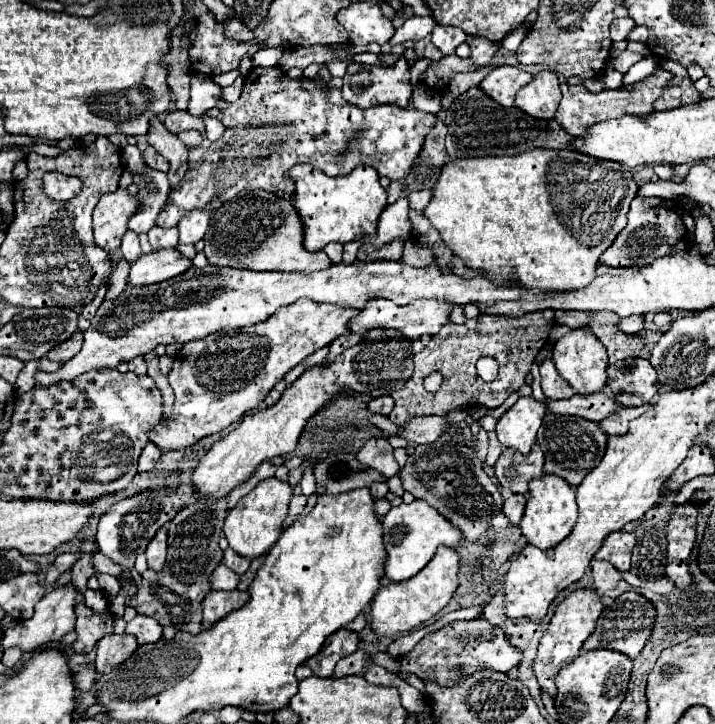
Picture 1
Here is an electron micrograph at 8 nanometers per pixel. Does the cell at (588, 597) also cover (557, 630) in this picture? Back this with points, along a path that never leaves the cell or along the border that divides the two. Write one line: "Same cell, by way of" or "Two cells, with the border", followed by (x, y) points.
Same cell, by way of (570, 611)

